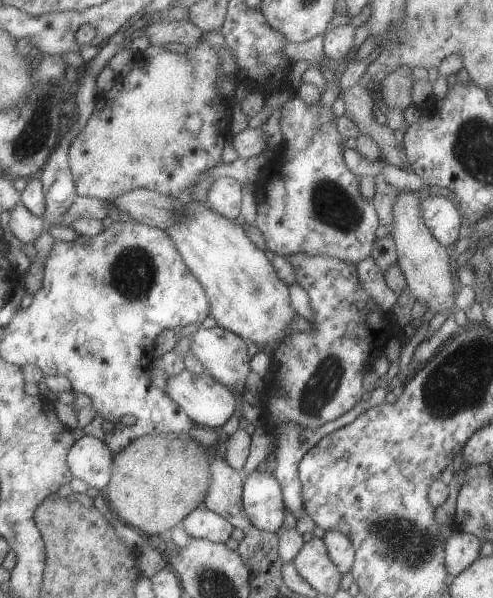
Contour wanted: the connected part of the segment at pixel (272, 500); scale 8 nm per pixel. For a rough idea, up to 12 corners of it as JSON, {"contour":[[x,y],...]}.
{"contour":[[272,474],[243,478],[242,507],[253,527],[276,532],[284,505]]}

